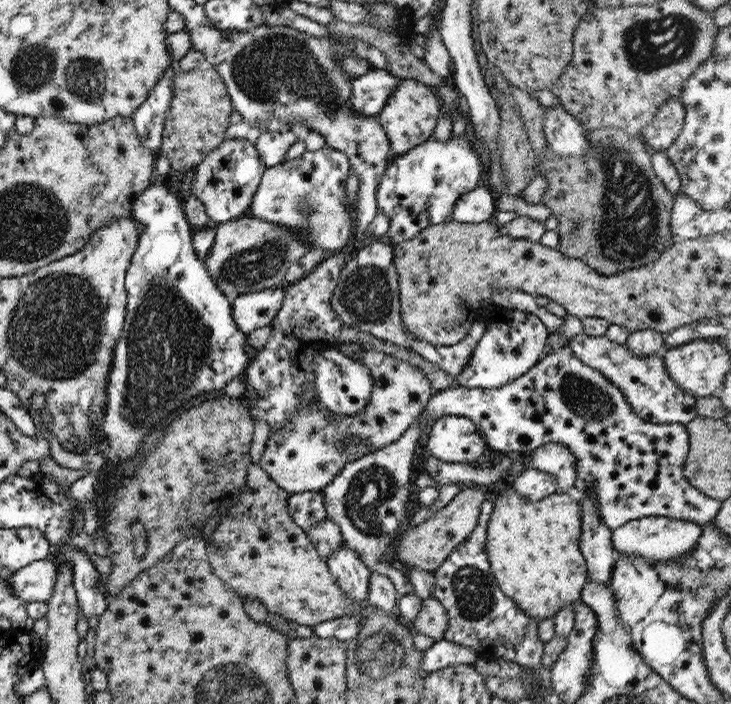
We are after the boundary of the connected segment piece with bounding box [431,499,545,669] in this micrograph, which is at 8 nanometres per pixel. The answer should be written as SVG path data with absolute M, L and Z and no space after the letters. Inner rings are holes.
M488 499L482 502L477 525L470 536L452 550L450 556L434 571L437 581L431 596L436 598L447 610L448 626L443 634L444 639L473 648L479 658L515 662L526 669L537 668L537 666L541 666L545 649L545 643L537 636L538 622L535 618L526 616L525 612L516 606L516 602L507 598L501 591L495 576L491 572L491 564L485 551L487 524L492 509L493 502Z

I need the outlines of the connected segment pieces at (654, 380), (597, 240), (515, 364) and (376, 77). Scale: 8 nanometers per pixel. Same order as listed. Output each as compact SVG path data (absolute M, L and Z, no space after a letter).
M580 334L569 342L570 350L578 360L601 372L610 382L614 383L632 410L644 420L657 424L675 423L687 425L698 415L696 412L697 399L684 390L680 390L664 368L664 360L658 356L636 356L628 352L626 345L610 342L606 336L586 336Z
M616 127L588 129L589 147L581 157L559 157L546 146L536 161L536 173L541 171L547 189L543 194L546 205L557 220L559 244L556 247L566 258L585 262L598 274L615 275L658 260L672 246L670 210L673 196L652 169L652 150L641 136Z
M515 308L506 309L500 318L487 320L483 338L475 346L470 362L457 376L460 387L478 389L498 389L520 378L532 369L545 354L549 329L533 313Z
M374 68L370 72L352 80L350 100L347 101L350 102L353 112L357 112L358 115L378 117L389 96L394 92L394 89L402 79L406 78L398 78L387 72L387 70Z

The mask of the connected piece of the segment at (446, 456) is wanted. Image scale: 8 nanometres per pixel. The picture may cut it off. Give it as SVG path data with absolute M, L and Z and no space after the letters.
M458 415L436 419L426 431L424 440L428 453L446 463L476 464L486 445L478 425Z

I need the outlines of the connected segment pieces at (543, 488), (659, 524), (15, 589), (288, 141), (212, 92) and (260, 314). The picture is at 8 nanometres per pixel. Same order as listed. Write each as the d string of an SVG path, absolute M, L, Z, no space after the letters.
M529 467L512 479L512 486L524 497L537 501L557 492L557 482L552 475Z
M663 516L644 517L630 520L612 533L614 550L620 555L635 559L646 559L649 563L669 563L687 555L703 535L703 526L697 522L673 519Z
M49 557L23 566L6 579L12 595L26 607L31 603L48 604L58 573L57 560Z
M274 129L261 132L254 146L264 166L270 168L286 159L290 145L296 141L297 136L293 132Z
M206 64L190 72L178 68L173 78L173 97L166 111L159 153L170 161L174 170L194 170L226 139L232 111L233 106L219 72Z
M284 287L265 288L236 297L232 302L232 319L238 331L246 335L268 327L284 302Z

